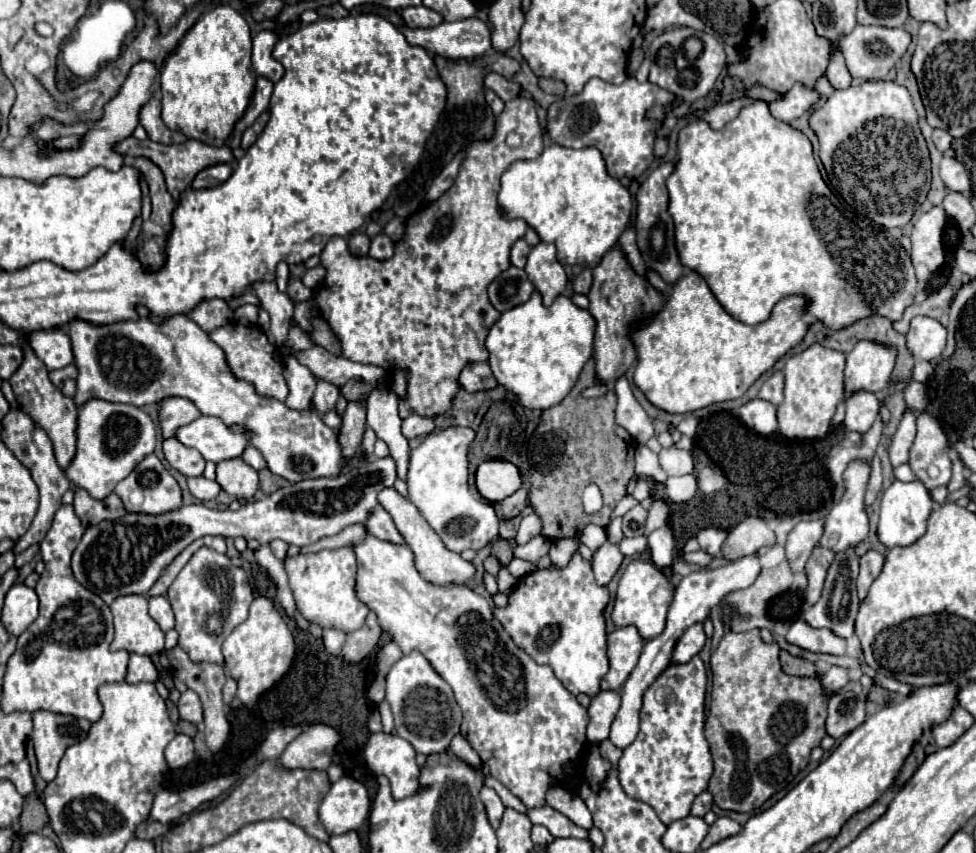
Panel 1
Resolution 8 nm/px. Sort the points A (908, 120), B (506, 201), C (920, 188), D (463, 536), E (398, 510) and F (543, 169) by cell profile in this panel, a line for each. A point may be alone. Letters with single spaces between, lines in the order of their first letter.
A C
B F
D
E

